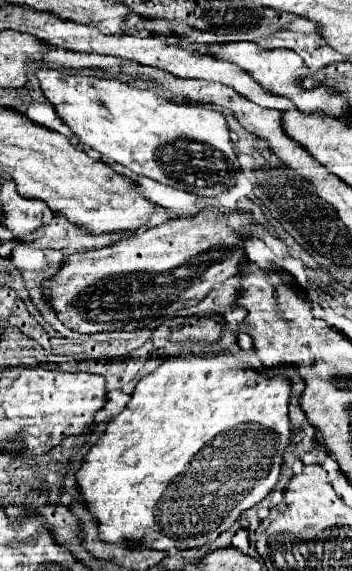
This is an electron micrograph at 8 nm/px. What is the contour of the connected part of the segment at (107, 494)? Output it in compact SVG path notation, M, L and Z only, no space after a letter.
M225 355L165 357L161 361L161 365L151 375L143 377L137 383L125 411L121 411L117 417L113 417L107 423L107 429L101 435L101 439L85 455L81 469L75 473L75 479L77 479L81 501L87 505L89 513L97 521L101 541L105 541L105 543L129 541L129 543L143 545L143 547L155 549L155 551L171 551L171 549L183 551L183 549L203 547L203 545L213 543L223 531L227 531L241 517L241 513L245 509L259 505L267 497L267 493L273 489L273 485L277 483L281 463L283 463L283 451L289 445L289 437L291 437L291 423L289 423L289 415L287 415L289 381L283 375L267 377L265 373L251 371L251 369L221 369L219 357L225 357Z

